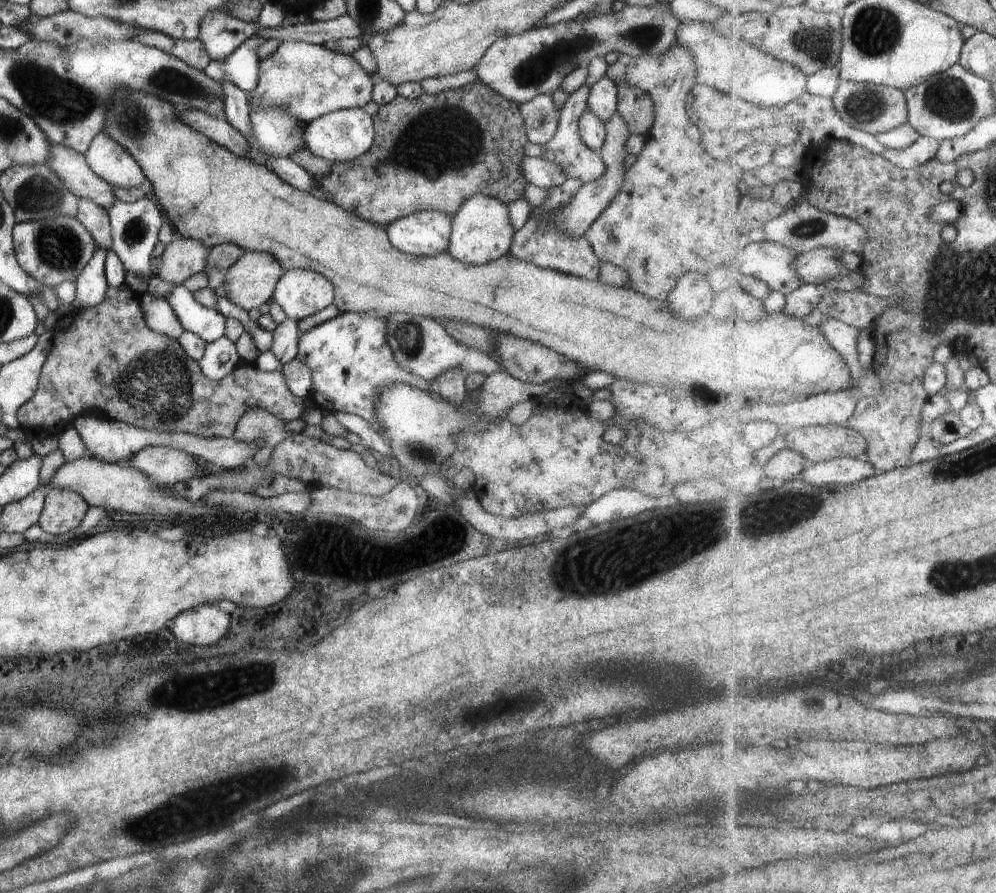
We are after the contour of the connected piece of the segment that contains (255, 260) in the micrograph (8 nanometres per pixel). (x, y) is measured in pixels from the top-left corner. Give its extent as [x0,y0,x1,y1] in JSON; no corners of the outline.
[222,251,284,311]

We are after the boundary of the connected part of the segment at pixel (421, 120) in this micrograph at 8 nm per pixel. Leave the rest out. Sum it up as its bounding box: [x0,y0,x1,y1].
[313,80,529,228]

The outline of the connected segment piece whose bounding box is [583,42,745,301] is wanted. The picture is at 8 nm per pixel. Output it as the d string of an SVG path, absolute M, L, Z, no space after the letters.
M674 42L665 52L659 53L658 55L644 54L638 57L632 57L629 55L619 54L616 56L614 63L608 65L607 70L604 74L611 82L614 82L617 88L621 86L637 86L637 88L643 89L647 94L650 95L650 99L653 103L654 108L654 121L649 127L649 130L645 132L644 145L639 152L638 158L628 168L625 173L622 185L620 186L619 192L615 195L615 198L609 203L609 206L599 214L599 216L591 223L591 226L584 232L584 237L594 252L594 255L599 261L605 261L606 263L614 264L618 266L623 272L628 274L628 280L626 288L634 290L636 293L644 294L647 298L652 298L656 301L665 301L668 297L668 292L675 286L676 280L687 271L706 271L706 265L712 259L719 257L722 253L726 252L731 246L739 247L744 242L744 232L742 228L734 228L725 224L724 216L731 212L731 207L736 205L740 209L742 202L741 194L739 194L739 186L737 186L737 194L731 194L731 186L725 186L725 182L719 180L719 172L713 168L715 161L711 155L704 149L701 142L700 130L688 119L686 115L686 96L689 89L696 83L696 66L692 54L688 47L681 46Z

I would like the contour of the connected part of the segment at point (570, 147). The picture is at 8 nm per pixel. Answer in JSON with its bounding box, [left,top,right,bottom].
[539,83,604,183]

